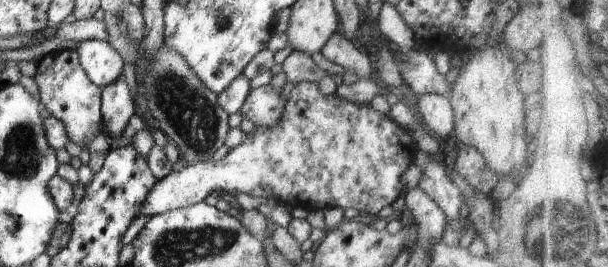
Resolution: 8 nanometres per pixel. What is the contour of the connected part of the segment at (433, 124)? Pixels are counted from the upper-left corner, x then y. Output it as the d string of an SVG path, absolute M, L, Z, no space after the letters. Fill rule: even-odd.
M425 93L417 96L418 109L426 130L436 138L452 134L455 115L446 95Z

